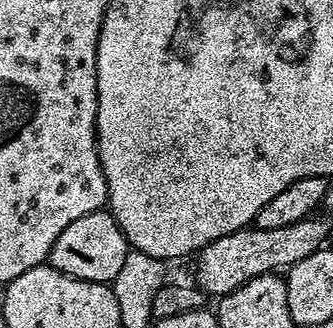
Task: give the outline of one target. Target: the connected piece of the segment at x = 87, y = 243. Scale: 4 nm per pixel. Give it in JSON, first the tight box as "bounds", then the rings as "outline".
{"bounds":[50,211,130,283],"outline":[[[101,211],[82,215],[82,219],[76,219],[66,229],[59,243],[52,249],[50,264],[72,277],[112,283],[122,271],[122,267],[126,267],[129,252],[130,242],[124,226],[111,212]]]}

